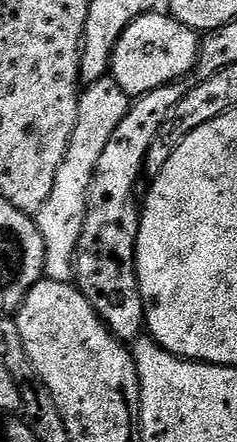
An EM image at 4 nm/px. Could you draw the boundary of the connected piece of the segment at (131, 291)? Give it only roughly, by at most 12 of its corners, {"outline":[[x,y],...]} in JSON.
{"outline":[[186,82],[138,96],[89,185],[73,282],[124,341],[145,331],[135,203]]}

